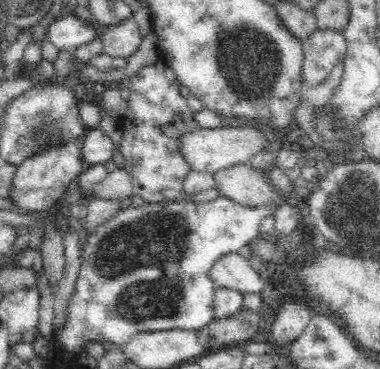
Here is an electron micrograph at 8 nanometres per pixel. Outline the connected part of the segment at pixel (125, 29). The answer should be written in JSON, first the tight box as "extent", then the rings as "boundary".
{"extent":[101,17,141,57],"boundary":[[[133,17],[120,21],[117,25],[108,26],[108,30],[101,38],[103,52],[113,57],[128,57],[141,45],[138,23]]]}

